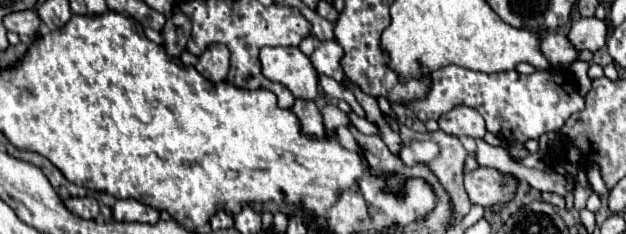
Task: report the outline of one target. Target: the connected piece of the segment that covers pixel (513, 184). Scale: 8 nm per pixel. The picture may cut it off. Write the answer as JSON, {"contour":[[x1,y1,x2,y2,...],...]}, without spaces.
{"contour":[[478,167,464,175,464,189,472,205,482,205,486,211,498,213,508,205,518,191,518,177,500,173,494,167]]}

